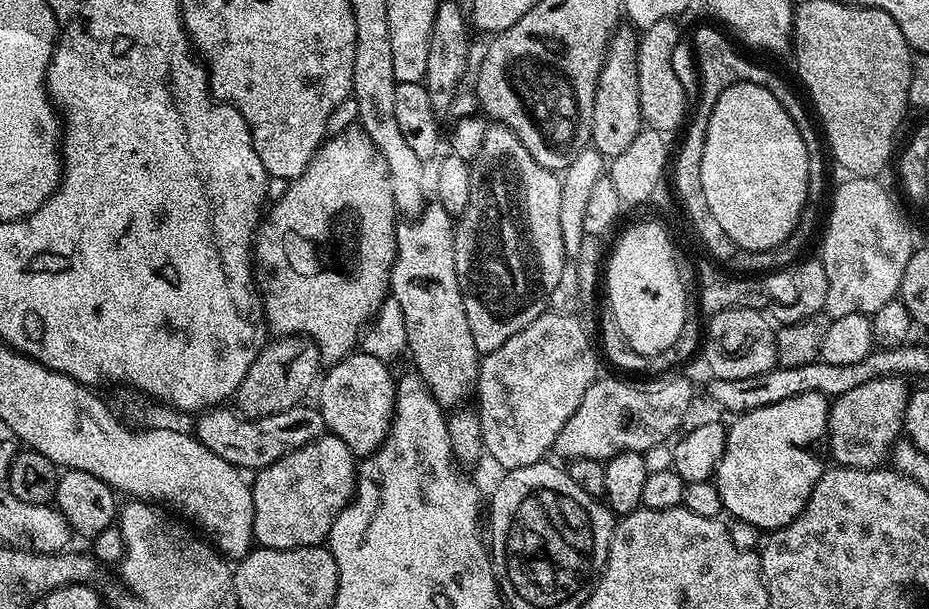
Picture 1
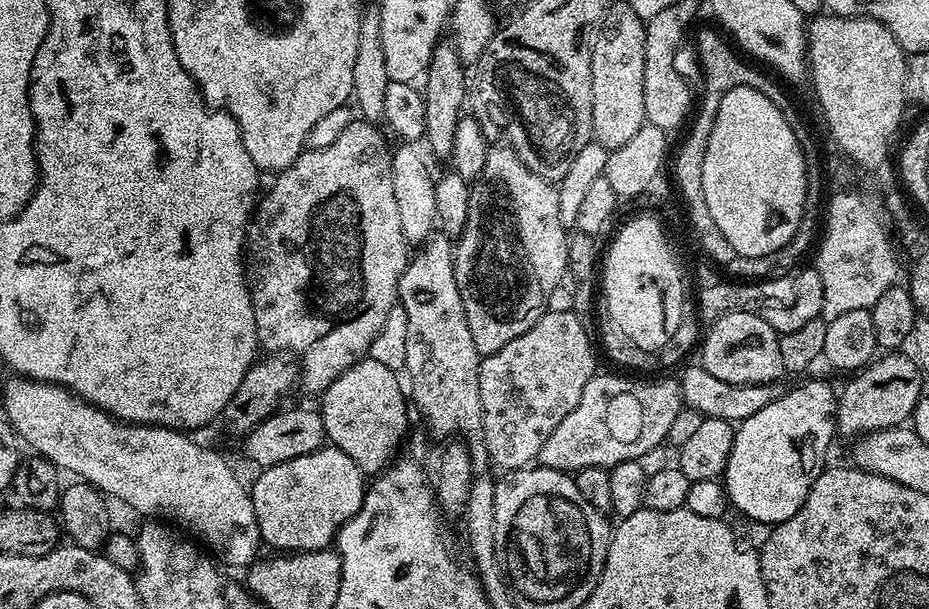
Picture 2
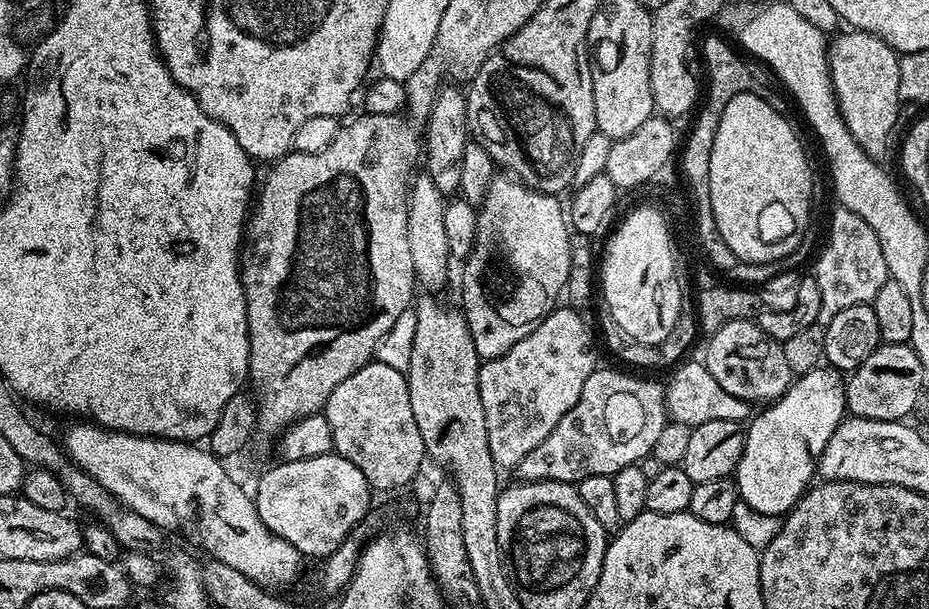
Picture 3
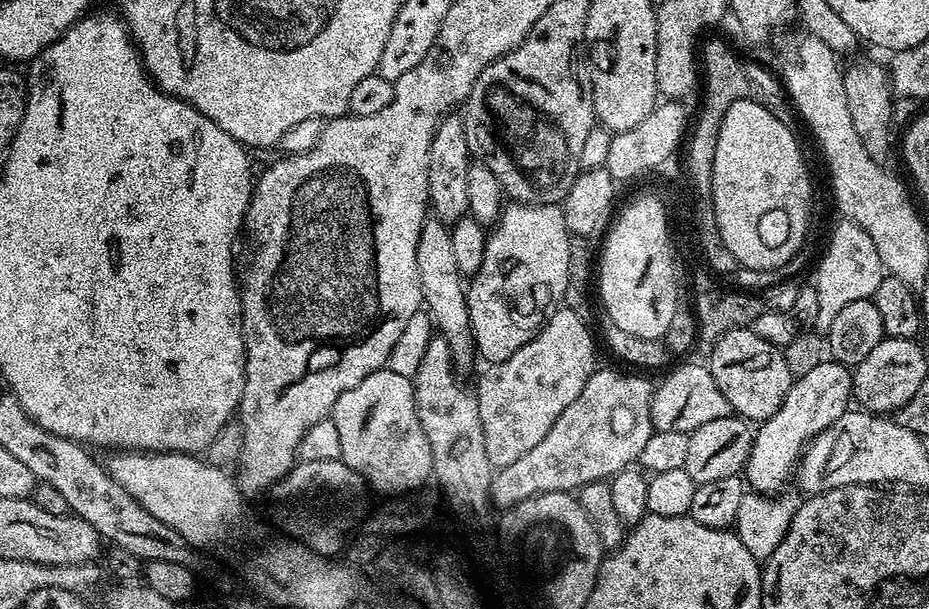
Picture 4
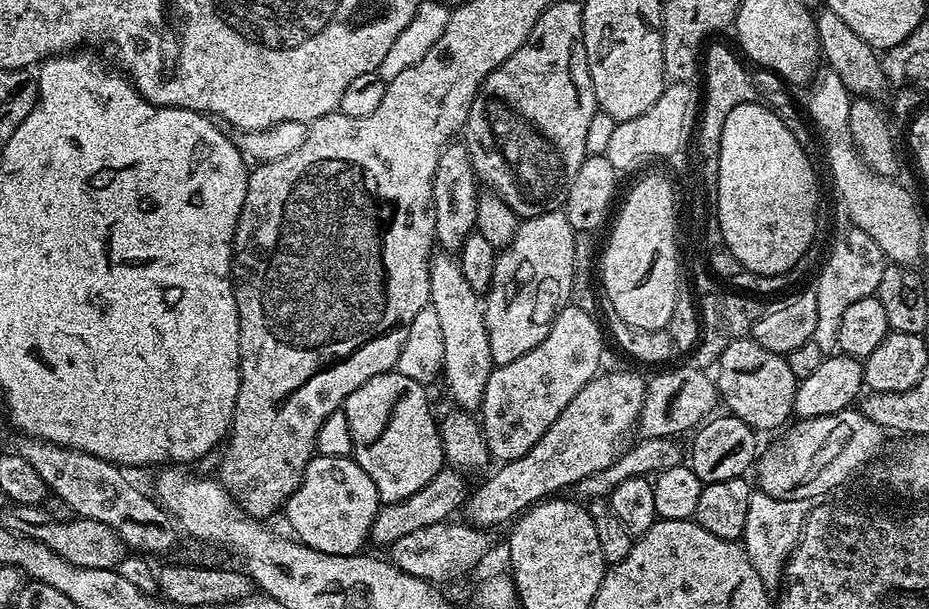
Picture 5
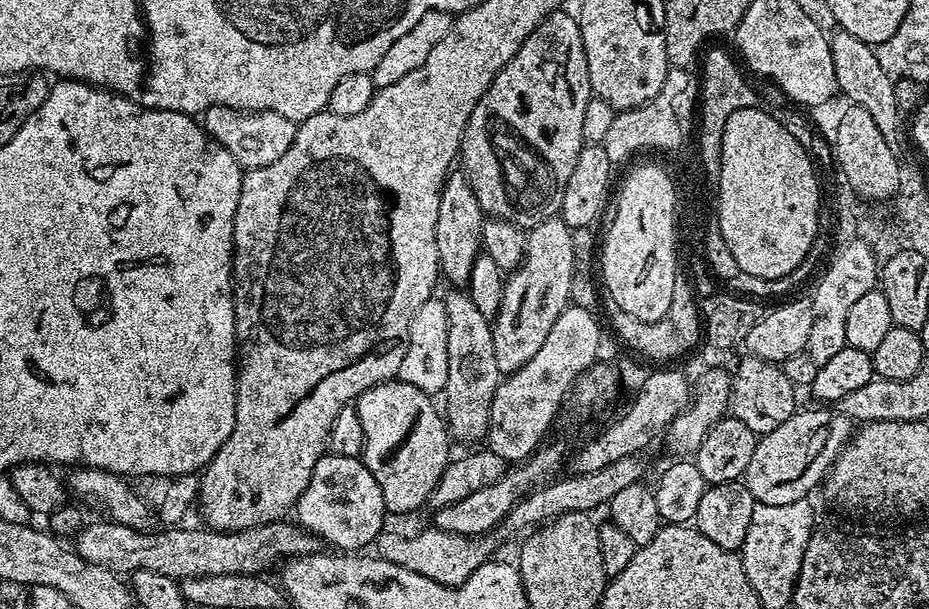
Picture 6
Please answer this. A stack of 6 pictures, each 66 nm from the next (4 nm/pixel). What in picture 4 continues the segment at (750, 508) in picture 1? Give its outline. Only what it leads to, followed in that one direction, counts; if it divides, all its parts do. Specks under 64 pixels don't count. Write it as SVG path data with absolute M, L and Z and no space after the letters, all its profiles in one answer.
M826 358L814 366L814 370L793 379L778 414L763 421L755 429L746 465L746 484L751 491L763 494L780 494L785 491L784 483L793 479L808 443L822 430L838 422L844 412L849 411L853 403L852 374L853 369L849 365Z

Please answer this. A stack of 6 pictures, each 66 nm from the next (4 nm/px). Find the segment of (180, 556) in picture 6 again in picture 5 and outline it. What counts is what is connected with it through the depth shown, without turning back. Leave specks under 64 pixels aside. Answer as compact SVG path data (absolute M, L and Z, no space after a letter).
M12 506L9 509L9 512L4 516L4 520L2 520L3 527L9 528L17 536L37 540L46 546L50 546L50 550L54 550L54 554L66 558L66 562L70 562L74 566L93 568L94 570L115 568L126 555L126 545L120 540L119 534L114 530L110 530L110 526L102 526L102 522L94 522L83 518L73 518L70 522L54 522L47 519L45 513L36 506Z

